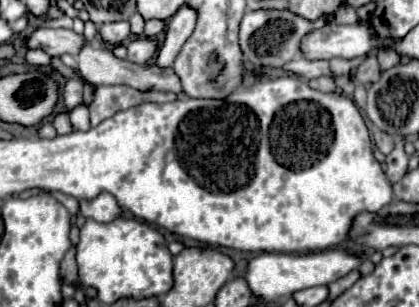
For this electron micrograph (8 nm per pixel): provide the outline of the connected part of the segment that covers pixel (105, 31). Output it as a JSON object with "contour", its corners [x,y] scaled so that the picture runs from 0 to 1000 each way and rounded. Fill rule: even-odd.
{"contour":[[[270,68],[270,75],[246,75],[236,88],[236,107],[255,147],[284,147],[294,127],[308,121],[308,68]]]}

